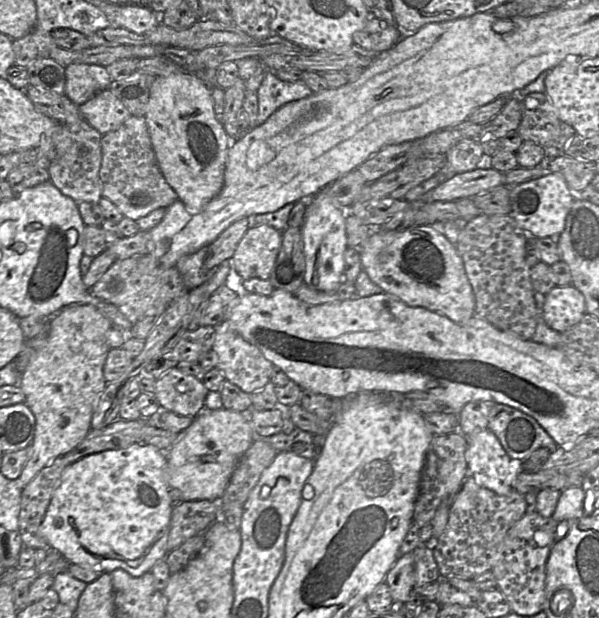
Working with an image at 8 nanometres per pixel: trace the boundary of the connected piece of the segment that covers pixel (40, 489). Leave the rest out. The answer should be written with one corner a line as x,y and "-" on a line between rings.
67,457
55,458
45,466
22,490
19,514
19,533
24,546
48,552
54,550
40,535
39,526
46,514
52,496
69,466

